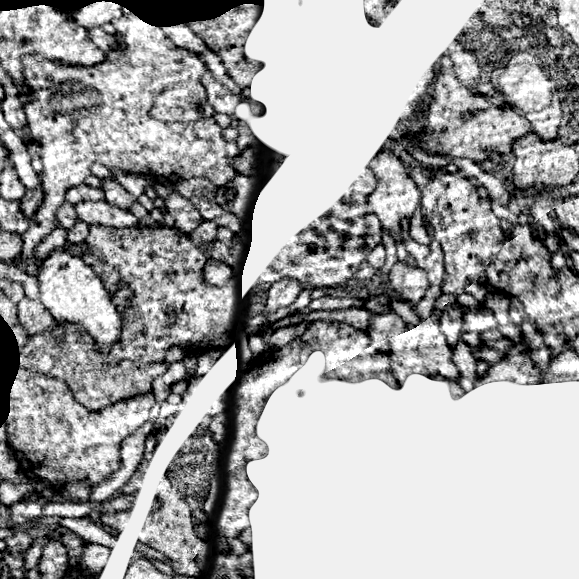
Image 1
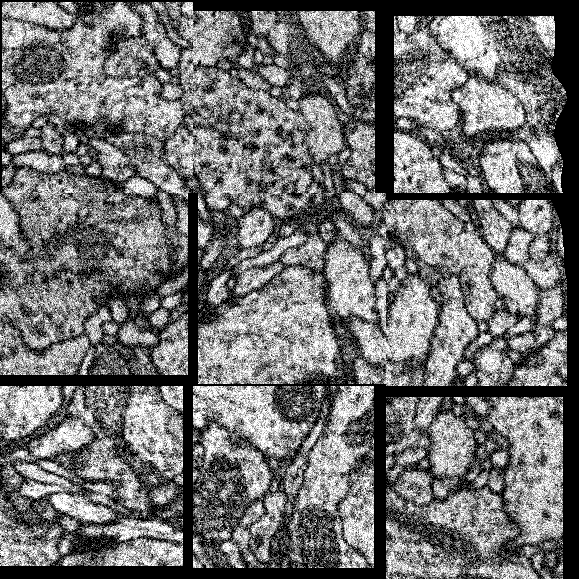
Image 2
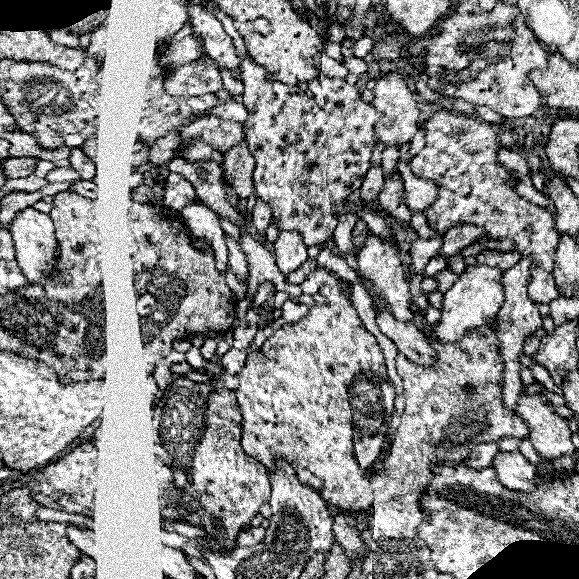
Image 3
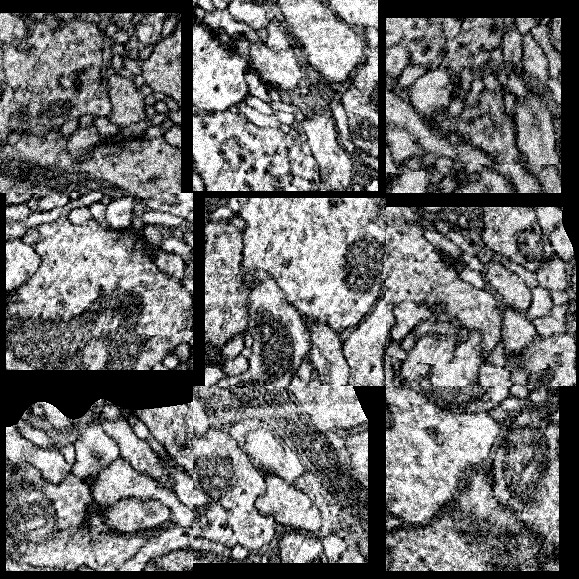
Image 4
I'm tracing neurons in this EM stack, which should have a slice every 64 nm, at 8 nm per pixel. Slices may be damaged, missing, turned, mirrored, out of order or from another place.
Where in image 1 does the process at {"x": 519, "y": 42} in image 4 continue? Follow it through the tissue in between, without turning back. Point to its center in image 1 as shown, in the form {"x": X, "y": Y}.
{"x": 377, "y": 257}

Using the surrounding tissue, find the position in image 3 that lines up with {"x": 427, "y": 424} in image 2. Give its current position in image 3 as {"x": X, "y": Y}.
{"x": 509, "y": 410}

